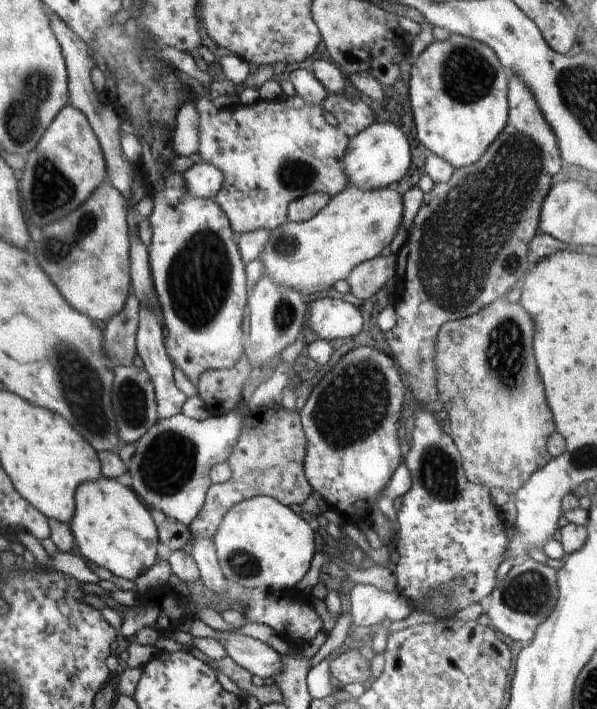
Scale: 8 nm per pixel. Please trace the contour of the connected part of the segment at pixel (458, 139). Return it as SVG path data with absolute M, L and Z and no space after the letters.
M451 34L446 40L434 40L426 46L413 64L409 79L410 102L420 142L455 169L478 162L507 124L509 75L509 70L502 66L496 53L478 40Z

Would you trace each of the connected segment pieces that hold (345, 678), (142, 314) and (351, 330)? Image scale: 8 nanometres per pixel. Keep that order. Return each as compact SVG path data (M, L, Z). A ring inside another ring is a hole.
M358 649L346 650L336 656L330 664L330 676L338 678L340 684L359 682L366 686L370 681L370 665Z
M140 303L140 312L138 312L138 330L136 335L137 354L142 358L146 372L150 375L150 380L154 385L154 392L157 402L157 416L159 420L170 418L174 414L181 412L182 404L186 402L186 395L180 392L174 384L173 366L166 352L164 344L164 335L160 322L154 316L154 310Z
M326 296L307 303L308 312L306 312L305 328L316 333L320 339L328 342L330 340L344 340L346 342L352 336L360 334L360 330L364 330L364 321L361 314L350 302Z

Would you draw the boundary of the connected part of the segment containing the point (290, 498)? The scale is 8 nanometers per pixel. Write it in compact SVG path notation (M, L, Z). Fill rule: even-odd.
M266 405L258 411L246 411L244 428L234 442L227 458L232 477L226 482L210 485L198 516L188 527L192 537L213 538L224 514L238 502L258 495L268 495L284 506L303 504L313 488L306 480L303 462L306 454L306 436L300 414L288 412L282 405Z

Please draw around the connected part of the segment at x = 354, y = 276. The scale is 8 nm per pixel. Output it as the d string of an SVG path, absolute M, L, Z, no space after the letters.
M375 256L358 264L346 278L350 293L359 300L366 300L385 288L386 282L395 276L396 257Z

